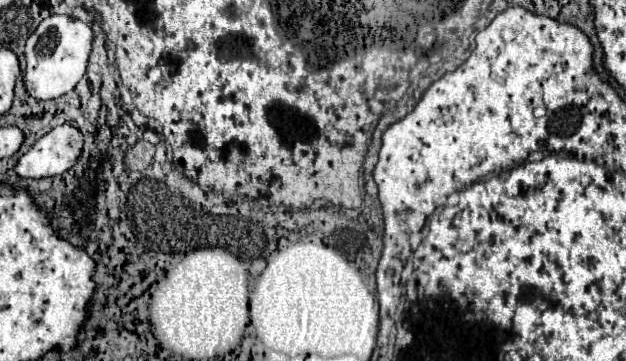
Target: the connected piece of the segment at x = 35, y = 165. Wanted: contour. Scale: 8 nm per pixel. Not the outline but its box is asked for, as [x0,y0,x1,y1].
[16,124,84,178]

